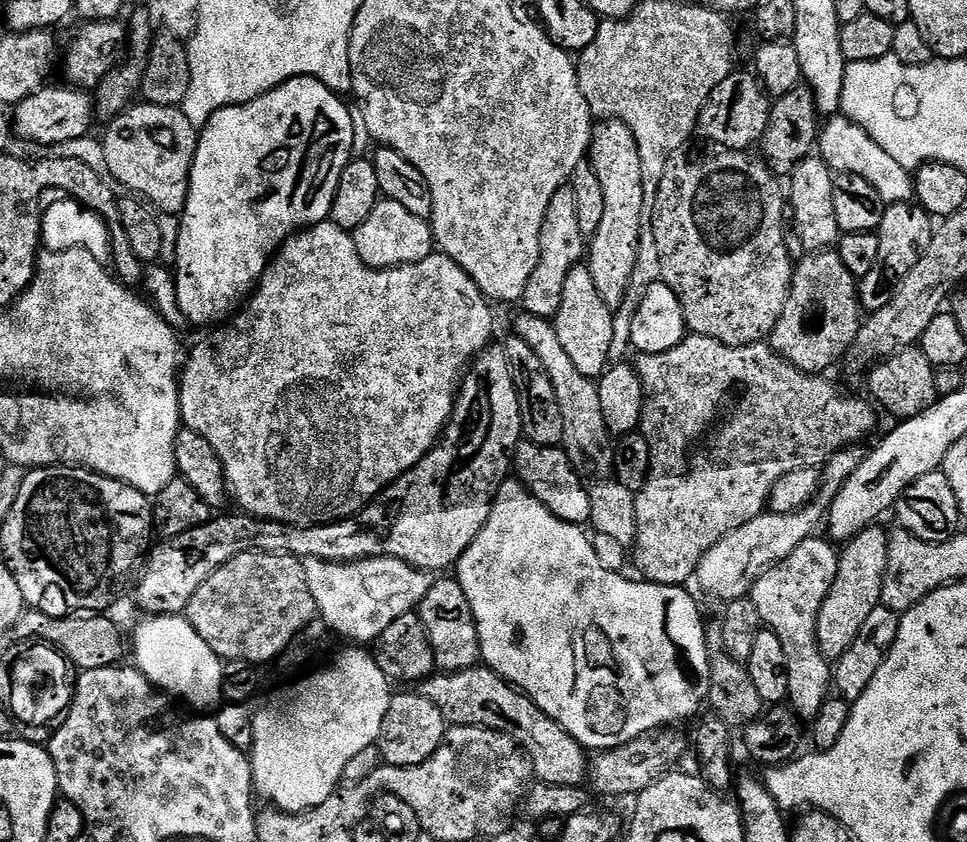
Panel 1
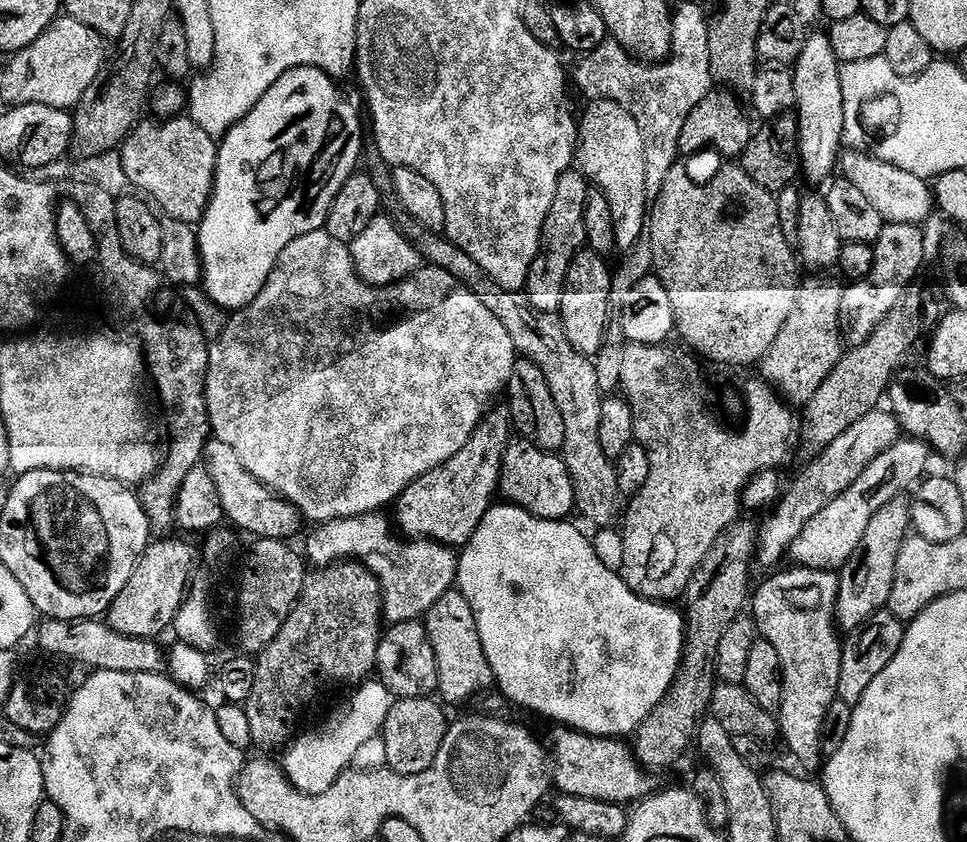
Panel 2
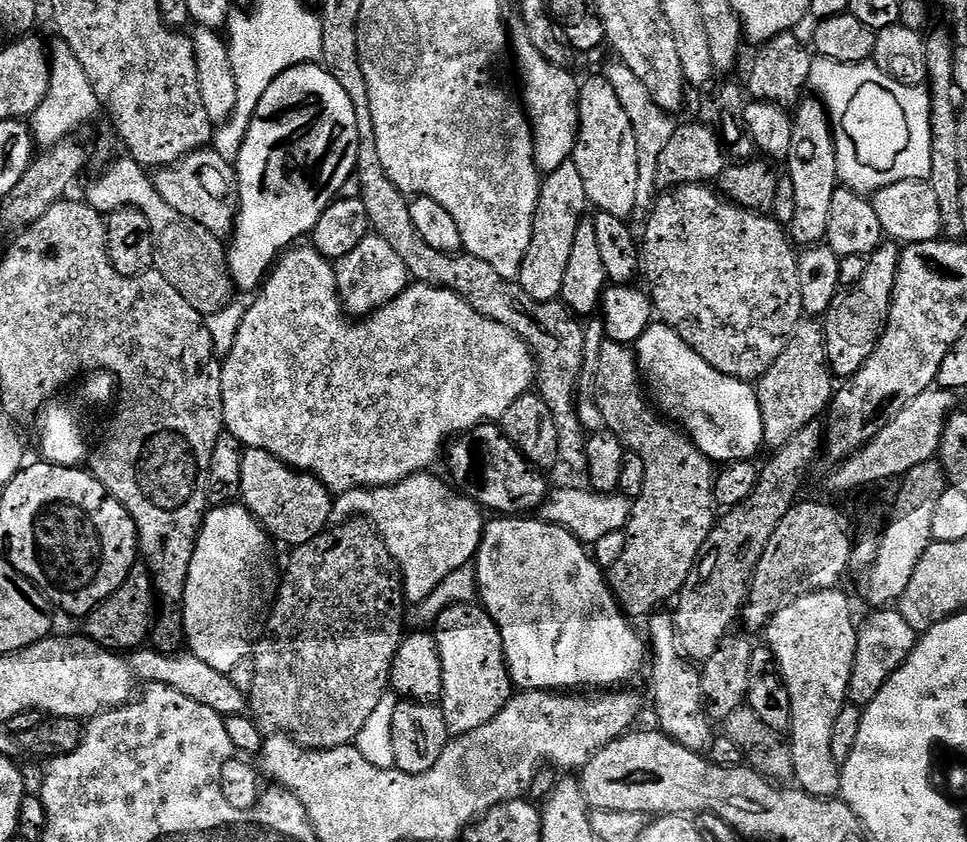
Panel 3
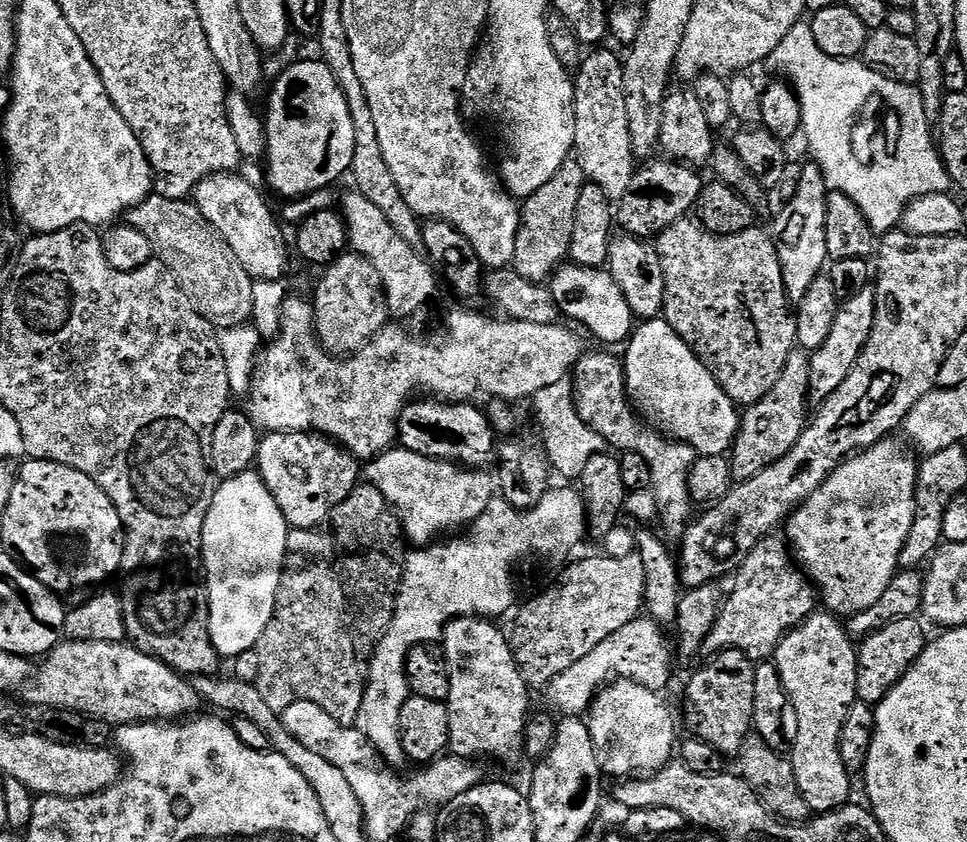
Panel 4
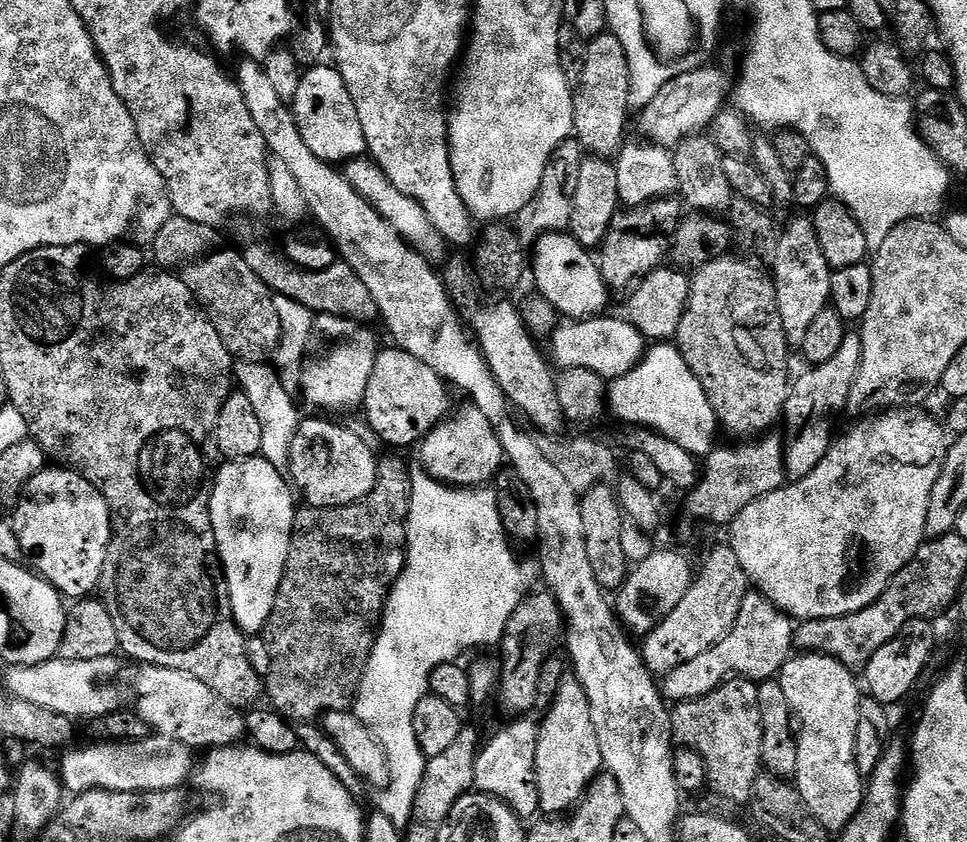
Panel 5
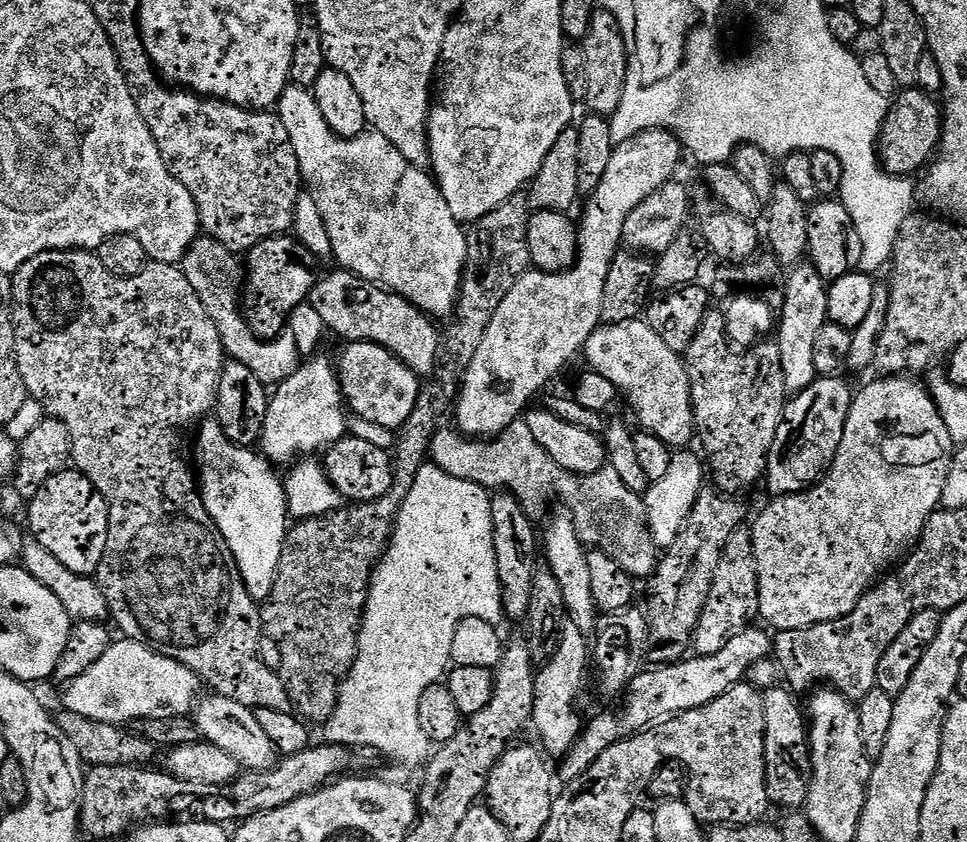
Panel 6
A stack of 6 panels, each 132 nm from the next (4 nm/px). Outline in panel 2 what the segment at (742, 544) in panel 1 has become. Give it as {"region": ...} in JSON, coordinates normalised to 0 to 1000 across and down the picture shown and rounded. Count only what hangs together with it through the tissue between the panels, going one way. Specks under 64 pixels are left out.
{"region":[[[907,487],[896,492],[896,496],[887,496],[875,515],[862,520],[858,530],[854,530],[848,538],[828,558],[823,565],[823,571],[819,576],[814,576],[813,583],[808,588],[805,597],[801,600],[798,614],[789,625],[785,626],[784,634],[784,665],[792,673],[801,676],[807,663],[816,654],[821,639],[829,632],[829,625],[842,615],[842,610],[847,610],[849,606],[854,606],[854,601],[867,587],[879,582],[887,568],[891,568],[891,558],[898,556],[908,539],[920,534],[932,521],[933,510],[931,502],[918,487]]]}

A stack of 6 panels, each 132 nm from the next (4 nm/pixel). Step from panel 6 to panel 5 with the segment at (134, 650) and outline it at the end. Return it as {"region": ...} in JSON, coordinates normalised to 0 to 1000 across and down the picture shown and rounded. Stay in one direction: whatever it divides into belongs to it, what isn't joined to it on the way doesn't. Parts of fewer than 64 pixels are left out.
{"region":[[[120,779],[101,781],[97,786],[72,786],[55,781],[47,789],[13,789],[5,792],[4,812],[13,828],[23,834],[34,836],[54,843],[58,848],[64,848],[73,853],[94,853],[104,850],[117,844],[116,827],[107,822],[99,811],[111,803],[120,803],[124,798],[123,783]]]}

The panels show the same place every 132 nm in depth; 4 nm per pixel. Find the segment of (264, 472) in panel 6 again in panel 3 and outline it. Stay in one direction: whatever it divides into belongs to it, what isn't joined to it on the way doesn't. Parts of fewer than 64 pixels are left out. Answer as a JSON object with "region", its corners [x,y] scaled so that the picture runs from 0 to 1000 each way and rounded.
{"region":[[[251,597],[229,599],[220,602],[212,612],[211,624],[207,627],[203,652],[194,673],[194,691],[190,697],[188,714],[188,735],[193,773],[209,781],[213,791],[221,791],[221,796],[226,798],[237,798],[242,796],[242,791],[246,791],[246,786],[262,778],[271,754],[271,733],[278,726],[287,698],[287,679],[285,684],[285,675],[281,671],[281,650],[283,646],[277,633]]]}

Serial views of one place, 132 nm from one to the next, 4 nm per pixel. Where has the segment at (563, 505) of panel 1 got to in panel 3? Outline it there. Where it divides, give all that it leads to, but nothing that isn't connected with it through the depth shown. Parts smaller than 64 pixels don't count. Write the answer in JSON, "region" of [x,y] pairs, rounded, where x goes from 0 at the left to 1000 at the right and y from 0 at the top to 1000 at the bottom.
{"region":[[[516,502],[495,504],[484,513],[478,513],[462,529],[463,561],[466,574],[479,588],[509,610],[546,610],[557,605],[567,591],[569,575],[546,546],[527,520],[517,510]]]}

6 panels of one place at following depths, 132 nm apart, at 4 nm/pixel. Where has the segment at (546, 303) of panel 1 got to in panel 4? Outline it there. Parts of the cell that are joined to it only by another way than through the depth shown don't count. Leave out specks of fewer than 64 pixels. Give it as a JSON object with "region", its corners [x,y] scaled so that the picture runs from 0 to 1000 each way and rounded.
{"region":[[[589,188],[560,221],[560,226],[552,226],[541,239],[538,248],[538,272],[532,287],[532,322],[553,337],[570,334],[575,319],[588,308],[587,298],[594,283],[594,254],[598,246],[598,235],[602,232],[606,215],[599,189]]]}

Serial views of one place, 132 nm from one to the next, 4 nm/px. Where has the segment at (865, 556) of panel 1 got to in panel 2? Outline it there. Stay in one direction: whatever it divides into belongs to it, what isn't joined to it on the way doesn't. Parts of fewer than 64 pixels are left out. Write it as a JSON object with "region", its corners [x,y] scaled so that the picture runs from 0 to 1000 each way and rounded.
{"region":[[[932,591],[916,596],[904,615],[900,615],[900,625],[896,625],[896,634],[891,634],[891,644],[881,664],[868,676],[869,700],[865,711],[865,740],[870,747],[880,748],[900,735],[905,727],[915,726],[918,721],[920,701],[925,701],[925,684],[929,672],[929,658],[943,627],[943,600]]]}

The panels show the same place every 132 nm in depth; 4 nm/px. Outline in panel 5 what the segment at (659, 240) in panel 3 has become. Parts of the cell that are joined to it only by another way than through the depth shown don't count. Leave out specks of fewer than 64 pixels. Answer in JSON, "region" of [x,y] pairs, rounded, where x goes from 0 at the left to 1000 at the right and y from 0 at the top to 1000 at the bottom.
{"region":[[[741,303],[733,314],[728,314],[715,324],[714,354],[697,407],[705,425],[709,425],[709,435],[718,439],[718,449],[726,454],[726,463],[730,463],[730,473],[734,473],[734,482],[738,482],[740,488],[741,505],[748,512],[750,508],[757,520],[785,520],[801,510],[798,507],[801,504],[804,507],[811,493],[817,464],[817,410],[809,392],[799,329],[795,324],[793,328],[788,319],[781,318],[786,316],[777,308],[761,304]]]}

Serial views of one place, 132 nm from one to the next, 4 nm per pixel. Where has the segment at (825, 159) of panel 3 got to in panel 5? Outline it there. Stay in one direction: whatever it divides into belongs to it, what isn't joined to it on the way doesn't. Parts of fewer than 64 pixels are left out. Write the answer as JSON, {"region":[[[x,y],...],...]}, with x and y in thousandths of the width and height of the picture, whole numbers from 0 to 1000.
{"region":[[[827,254],[824,261],[810,267],[800,310],[800,336],[805,354],[805,373],[809,378],[809,392],[816,410],[828,411],[834,406],[834,397],[842,384],[842,378],[857,365],[860,354],[861,318],[850,302],[850,291],[846,289],[846,273],[842,273],[839,260]]]}

